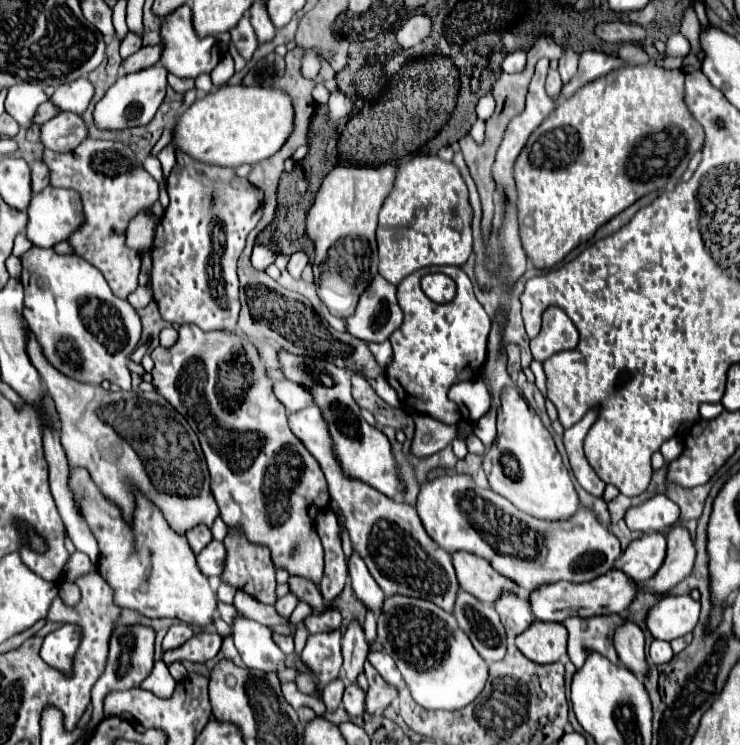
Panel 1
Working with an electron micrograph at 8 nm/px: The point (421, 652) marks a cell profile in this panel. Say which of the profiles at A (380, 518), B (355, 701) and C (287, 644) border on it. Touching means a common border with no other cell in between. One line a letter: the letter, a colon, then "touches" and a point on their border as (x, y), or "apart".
A: touches (421, 598)
B: apart
C: apart

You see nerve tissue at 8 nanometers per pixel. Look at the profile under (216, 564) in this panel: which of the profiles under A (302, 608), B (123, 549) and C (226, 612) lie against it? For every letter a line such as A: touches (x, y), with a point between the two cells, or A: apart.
A: apart
B: touches (199, 568)
C: apart

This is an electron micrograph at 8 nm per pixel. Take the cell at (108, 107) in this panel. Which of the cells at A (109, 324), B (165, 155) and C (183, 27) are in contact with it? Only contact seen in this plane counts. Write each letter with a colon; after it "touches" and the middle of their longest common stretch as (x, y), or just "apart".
A: apart
B: apart
C: touches (164, 67)

